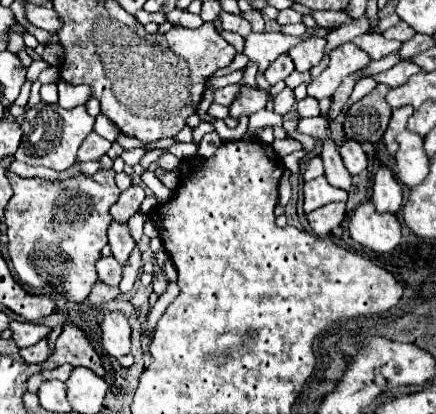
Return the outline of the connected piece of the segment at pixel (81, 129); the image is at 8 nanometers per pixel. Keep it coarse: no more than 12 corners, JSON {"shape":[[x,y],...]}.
{"shape":[[84,105],[20,117],[16,161],[64,171],[94,129]]}

